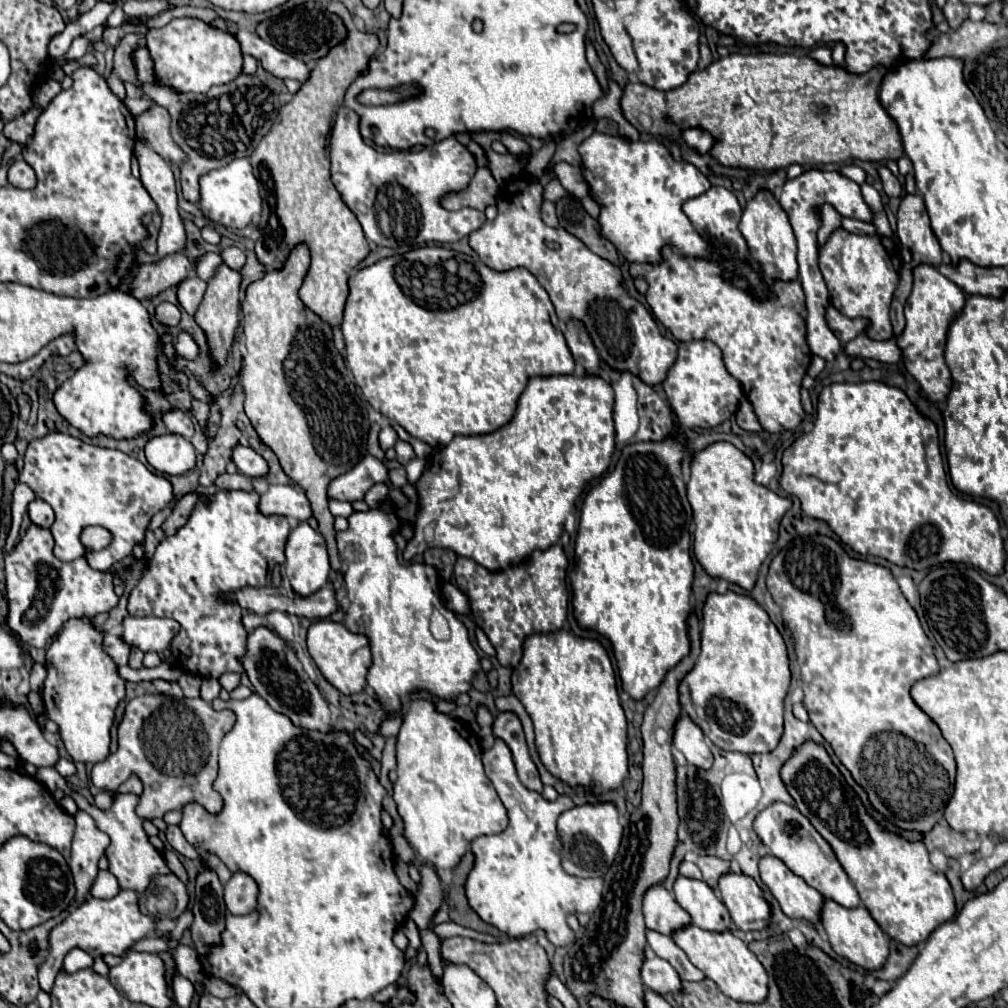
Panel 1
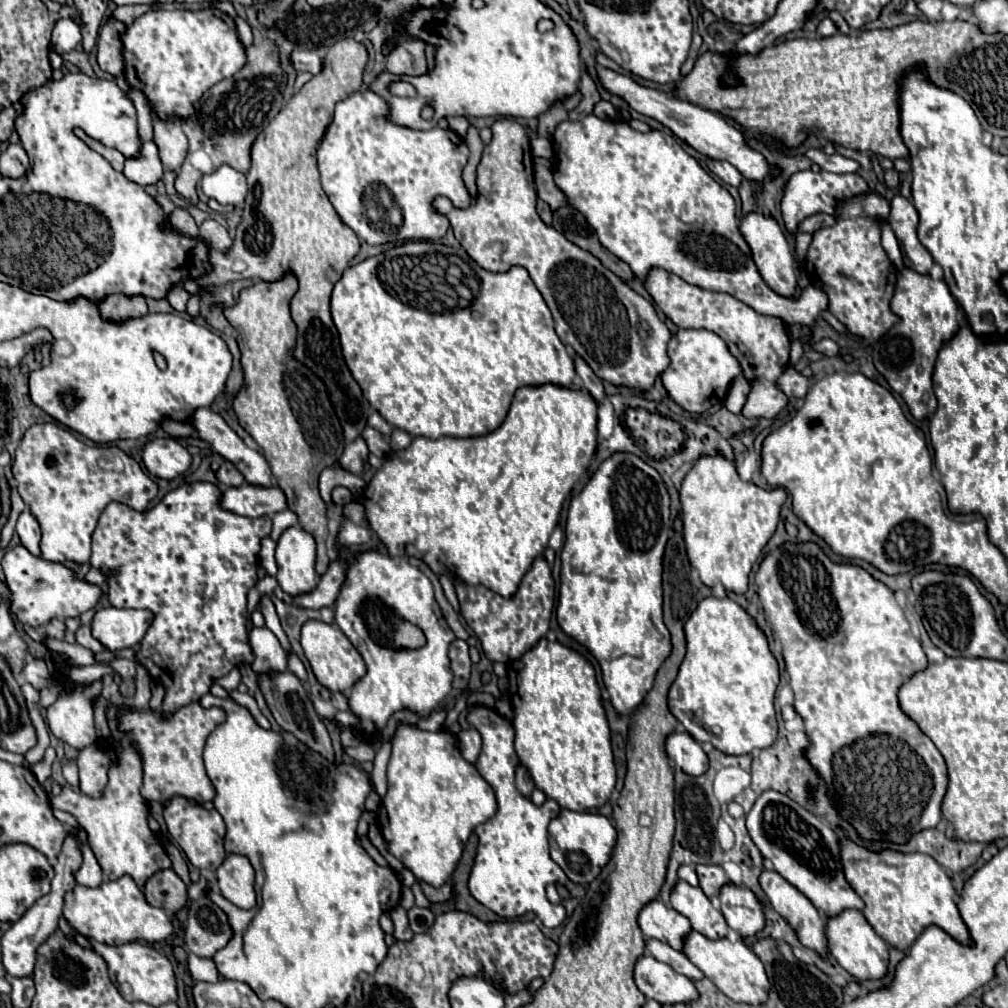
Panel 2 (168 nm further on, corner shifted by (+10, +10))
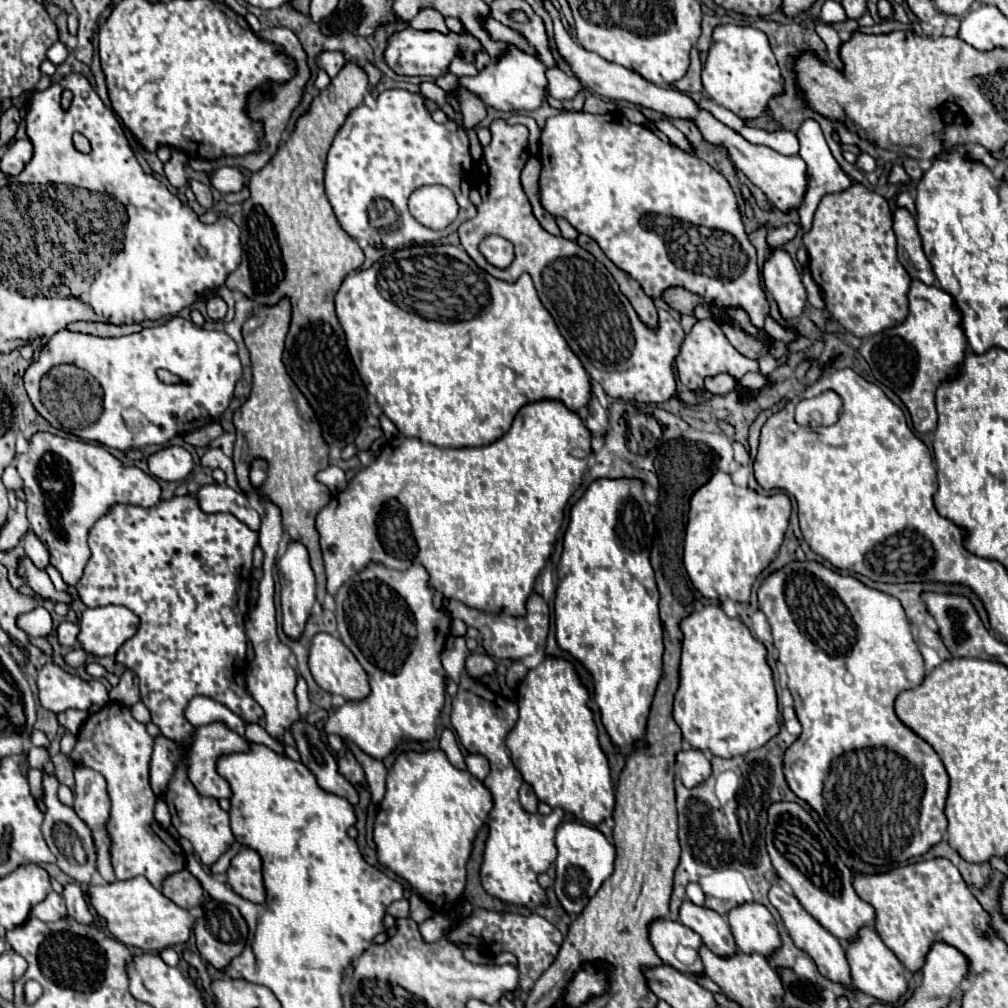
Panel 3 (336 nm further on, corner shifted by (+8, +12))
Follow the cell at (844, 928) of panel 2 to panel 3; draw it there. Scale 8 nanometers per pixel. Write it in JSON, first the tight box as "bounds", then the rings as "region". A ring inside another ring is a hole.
{"bounds":[845,927,907,1003],"region":[[[861,927],[857,937],[847,945],[845,955],[847,955],[849,967],[851,967],[851,981],[863,993],[867,993],[883,1003],[895,1003],[907,991],[905,967],[895,957],[895,953],[891,953],[891,949],[881,941],[881,937],[875,933],[873,927]]]}

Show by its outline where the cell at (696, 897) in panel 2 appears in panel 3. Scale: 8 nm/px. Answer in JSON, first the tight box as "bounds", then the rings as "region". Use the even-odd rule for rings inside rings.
{"bounds":[679,899,737,957],"region":[[[685,899],[679,909],[679,921],[691,927],[695,933],[701,935],[703,943],[719,957],[733,955],[737,951],[735,939],[731,935],[729,923],[725,917],[715,913],[713,909],[699,907],[693,901]]]}

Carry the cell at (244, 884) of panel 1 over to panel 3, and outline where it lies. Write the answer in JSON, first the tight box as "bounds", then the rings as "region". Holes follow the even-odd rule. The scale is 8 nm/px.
{"bounds":[227,849,265,903],"region":[[[241,849],[227,871],[229,887],[251,903],[265,901],[265,887],[261,879],[261,857],[253,849]]]}

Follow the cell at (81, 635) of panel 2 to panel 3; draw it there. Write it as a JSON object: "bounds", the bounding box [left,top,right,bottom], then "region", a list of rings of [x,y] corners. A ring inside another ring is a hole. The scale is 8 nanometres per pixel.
{"bounds":[57,621,79,647],"region":[[[65,621],[65,623],[61,623],[61,625],[57,627],[57,639],[59,639],[61,645],[77,647],[77,645],[79,645],[77,635],[79,635],[79,625],[75,625],[75,623],[67,623],[67,621]]]}

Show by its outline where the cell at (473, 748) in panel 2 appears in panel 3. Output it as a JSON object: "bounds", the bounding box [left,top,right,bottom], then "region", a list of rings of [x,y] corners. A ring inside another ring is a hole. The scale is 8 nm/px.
{"bounds":[465,753,489,781],"region":[[[469,753],[469,755],[465,757],[465,763],[467,763],[469,773],[475,775],[477,779],[483,781],[483,779],[487,777],[487,773],[489,773],[489,761],[487,761],[483,755],[479,755],[479,753]]]}

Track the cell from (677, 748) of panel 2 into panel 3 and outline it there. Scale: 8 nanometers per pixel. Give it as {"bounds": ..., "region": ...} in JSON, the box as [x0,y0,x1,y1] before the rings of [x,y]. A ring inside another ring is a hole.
{"bounds":[677,749,711,787],"region":[[[687,749],[677,753],[677,769],[683,785],[695,787],[711,775],[711,763],[699,749]]]}

